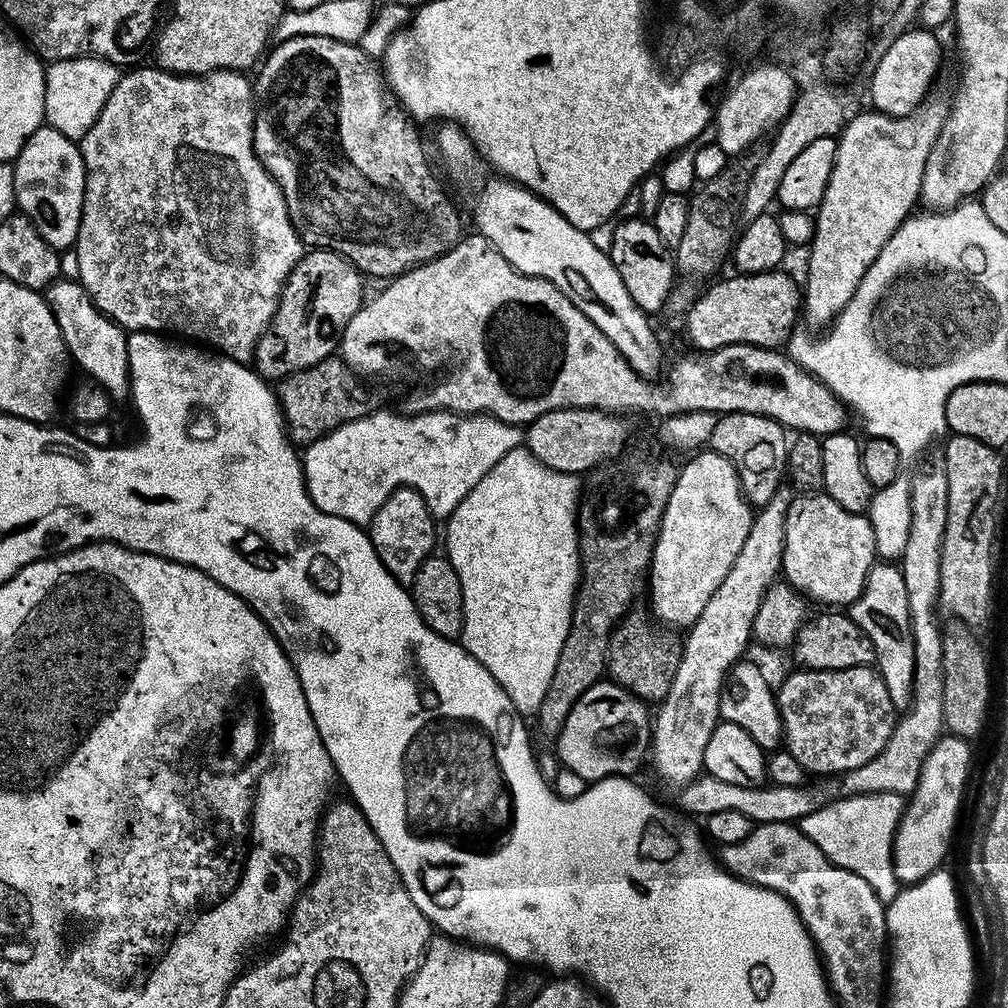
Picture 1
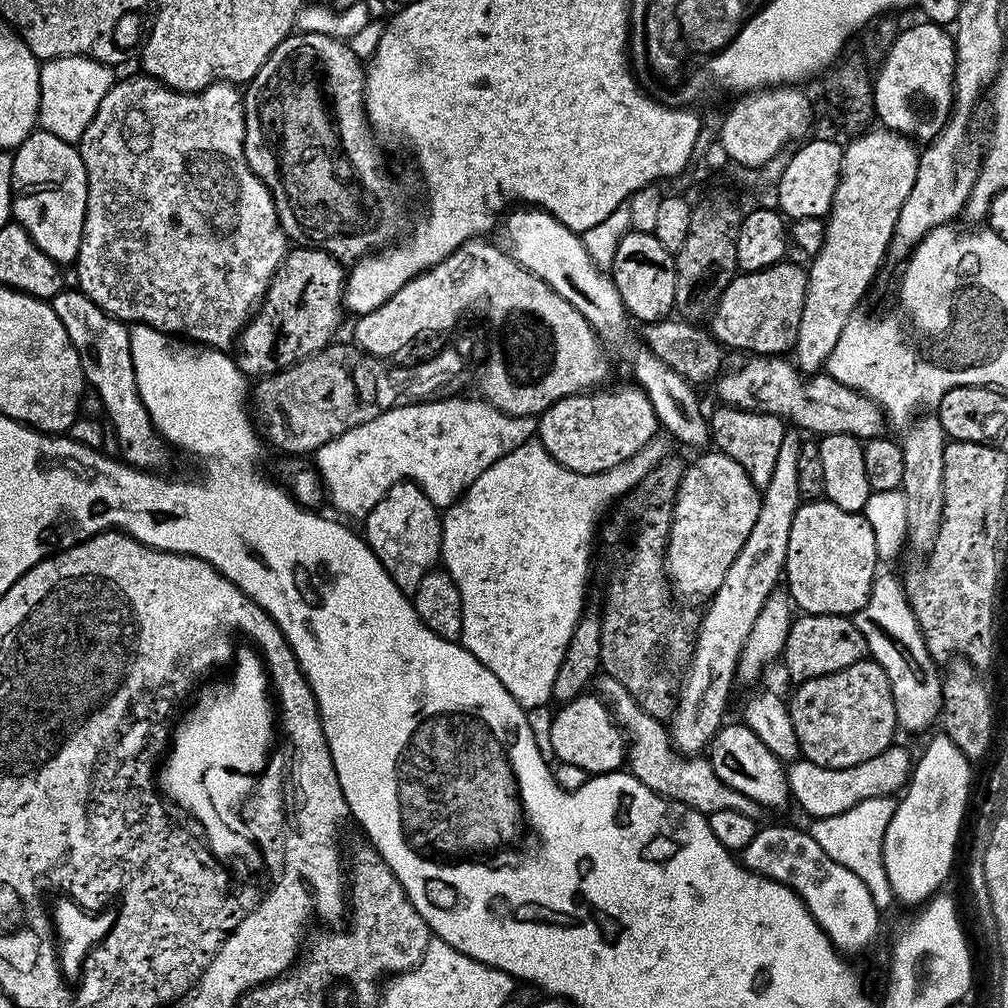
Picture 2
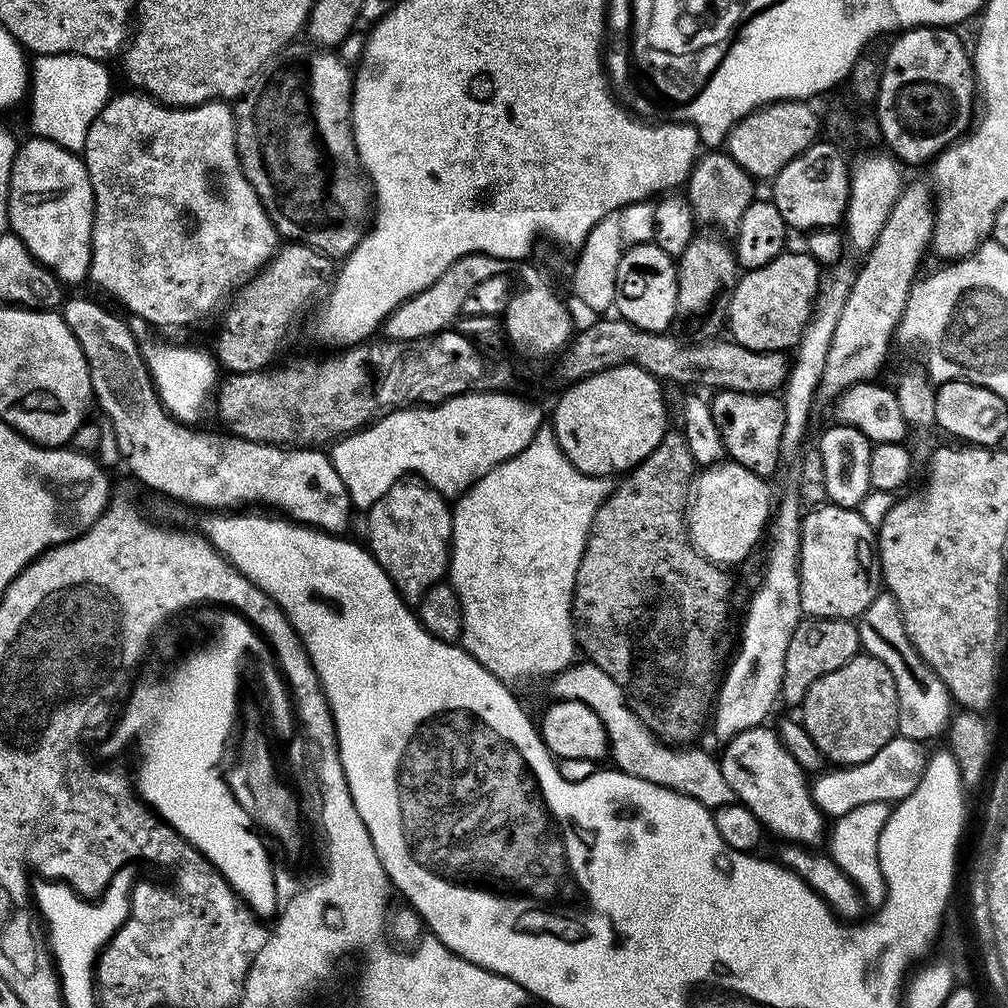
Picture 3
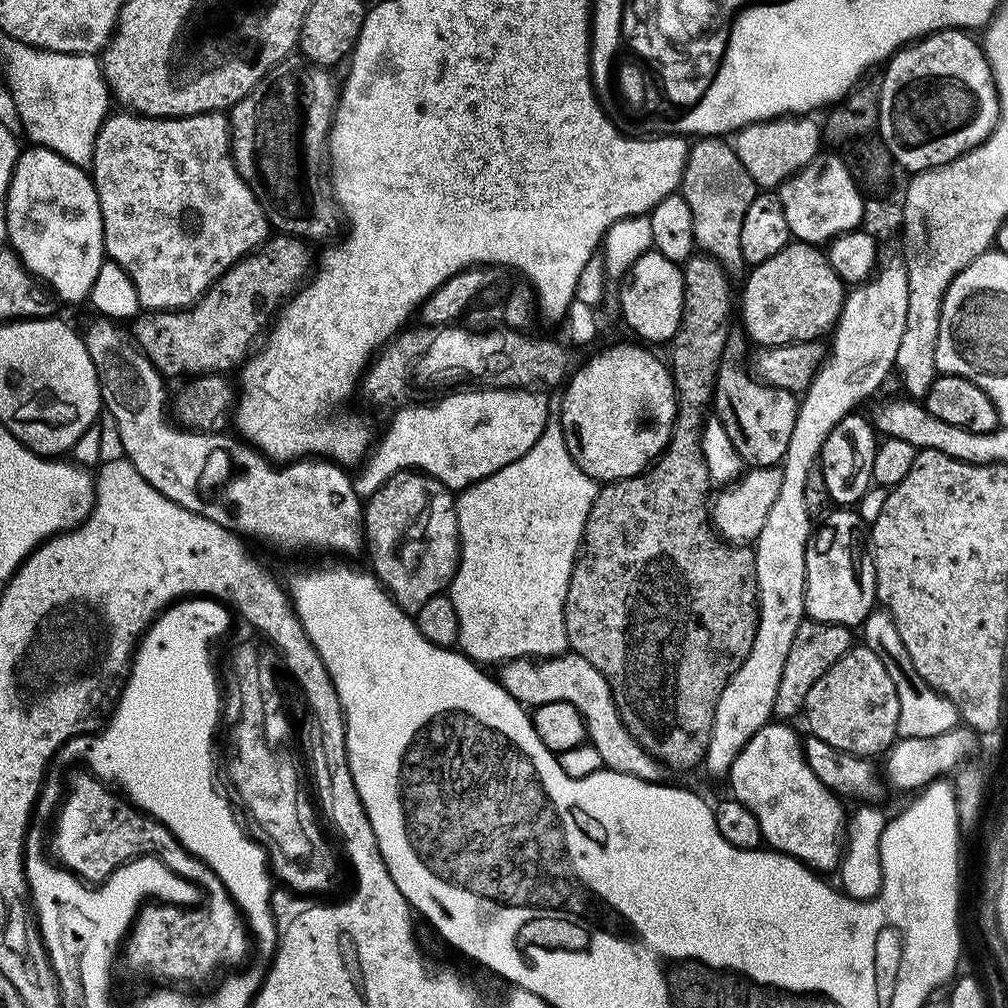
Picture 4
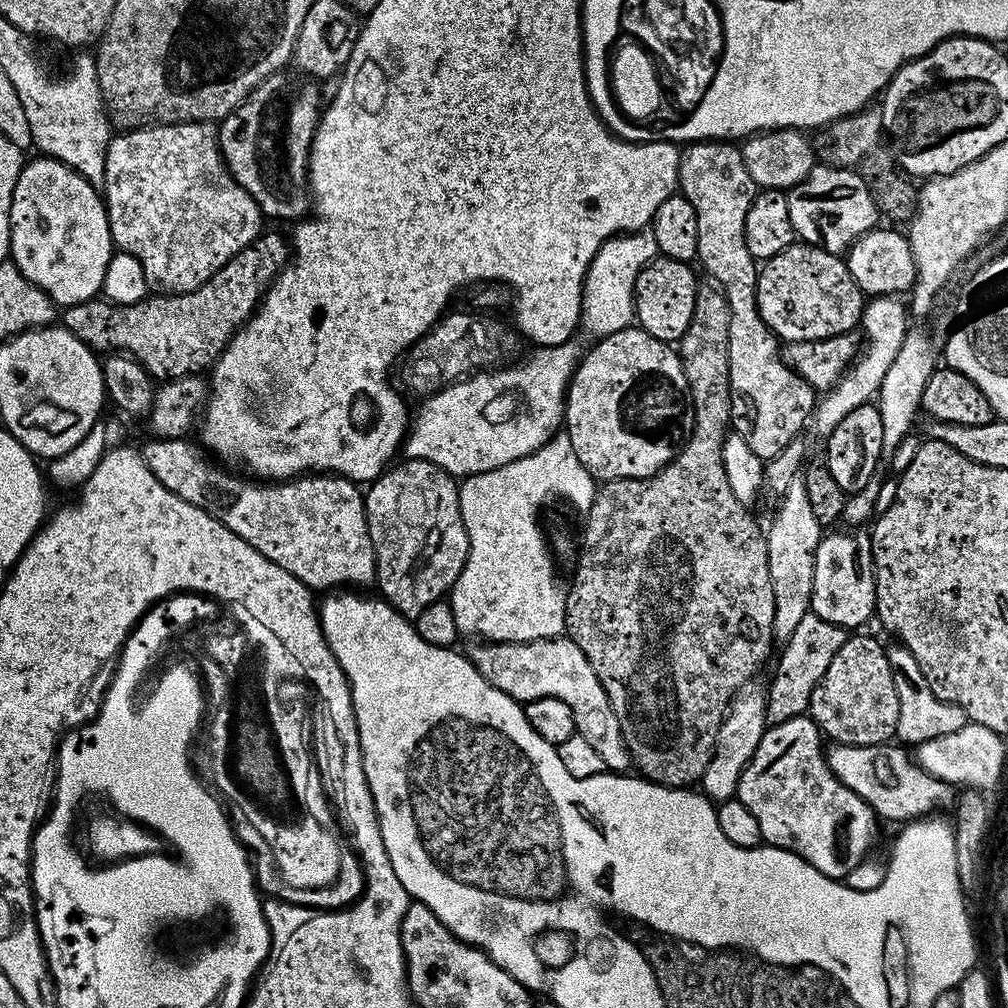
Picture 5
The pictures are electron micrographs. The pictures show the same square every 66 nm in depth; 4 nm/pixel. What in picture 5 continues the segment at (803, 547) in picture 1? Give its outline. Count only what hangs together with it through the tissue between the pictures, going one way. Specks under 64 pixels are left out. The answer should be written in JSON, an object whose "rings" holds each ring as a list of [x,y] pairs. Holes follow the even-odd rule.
{"rings":[[[848,530],[852,532],[832,532],[821,535],[820,545],[816,551],[814,562],[814,578],[812,579],[811,611],[815,615],[826,618],[826,622],[834,622],[839,628],[856,630],[859,624],[873,619],[876,611],[876,579],[872,569],[872,537],[864,530]]]}

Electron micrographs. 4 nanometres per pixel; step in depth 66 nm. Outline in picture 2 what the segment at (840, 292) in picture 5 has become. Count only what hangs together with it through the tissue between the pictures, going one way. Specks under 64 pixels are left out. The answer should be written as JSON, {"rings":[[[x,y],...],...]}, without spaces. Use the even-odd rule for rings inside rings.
{"rings":[[[781,262],[757,272],[738,274],[726,286],[710,317],[711,335],[725,349],[737,348],[743,354],[778,356],[795,349],[798,322],[806,302],[808,274],[803,267]]]}

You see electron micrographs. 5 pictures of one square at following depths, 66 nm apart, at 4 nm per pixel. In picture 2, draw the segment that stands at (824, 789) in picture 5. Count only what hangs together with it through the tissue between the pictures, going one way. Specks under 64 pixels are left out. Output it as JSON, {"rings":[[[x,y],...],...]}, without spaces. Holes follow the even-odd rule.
{"rings":[[[737,722],[725,723],[717,732],[710,745],[710,759],[714,766],[714,774],[726,782],[726,786],[734,786],[734,790],[742,790],[746,798],[754,798],[761,809],[780,808],[784,803],[789,803],[787,774],[785,765],[766,746],[762,746],[762,738],[754,734],[747,724]],[[712,752],[712,753],[711,753]]]}

